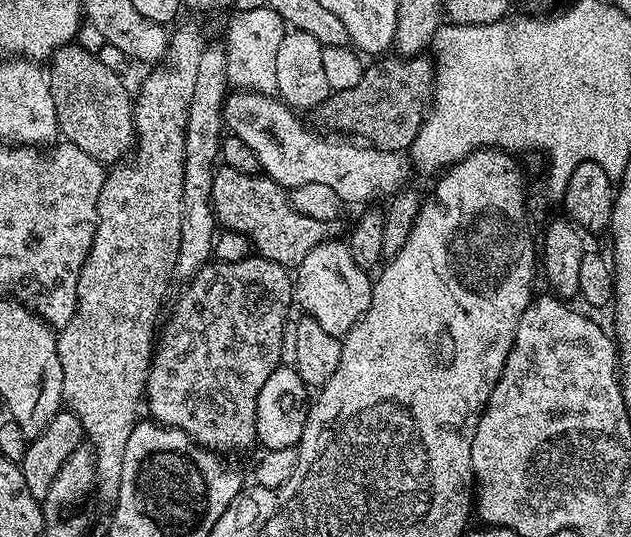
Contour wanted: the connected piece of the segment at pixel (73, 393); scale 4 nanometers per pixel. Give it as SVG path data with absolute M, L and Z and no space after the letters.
M187 20L184 24L176 23L169 36L169 47L162 61L150 69L151 72L143 80L139 88L139 96L134 97L135 109L135 146L129 158L114 165L104 175L101 194L97 198L97 230L93 234L93 246L81 266L81 274L77 282L77 310L73 318L64 328L57 332L57 354L61 358L61 378L63 379L63 403L73 413L83 427L86 443L95 452L95 496L103 499L107 506L114 505L119 493L121 482L121 462L125 458L125 442L129 442L129 434L135 429L141 401L147 390L147 371L151 368L153 349L157 343L157 325L160 323L159 311L163 308L163 299L167 296L167 287L173 284L175 267L177 266L177 246L181 246L181 206L183 205L183 159L185 158L185 134L187 133L187 111L193 98L193 86L197 83L197 69L201 62L201 54L205 47L203 28L195 20Z

